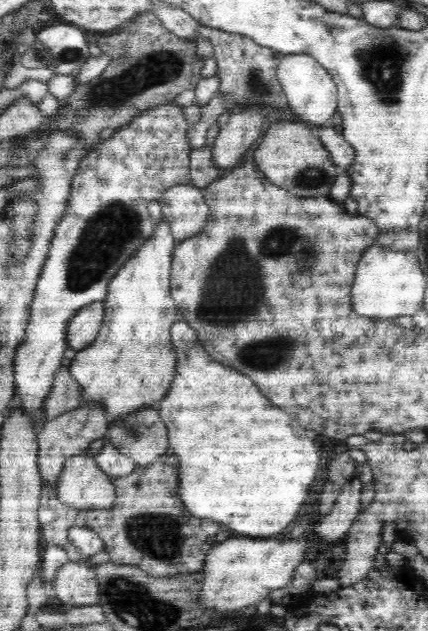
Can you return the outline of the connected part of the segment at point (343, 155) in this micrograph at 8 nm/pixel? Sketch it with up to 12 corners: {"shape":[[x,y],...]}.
{"shape":[[331,124],[315,134],[332,161],[343,170],[355,160],[355,148]]}

